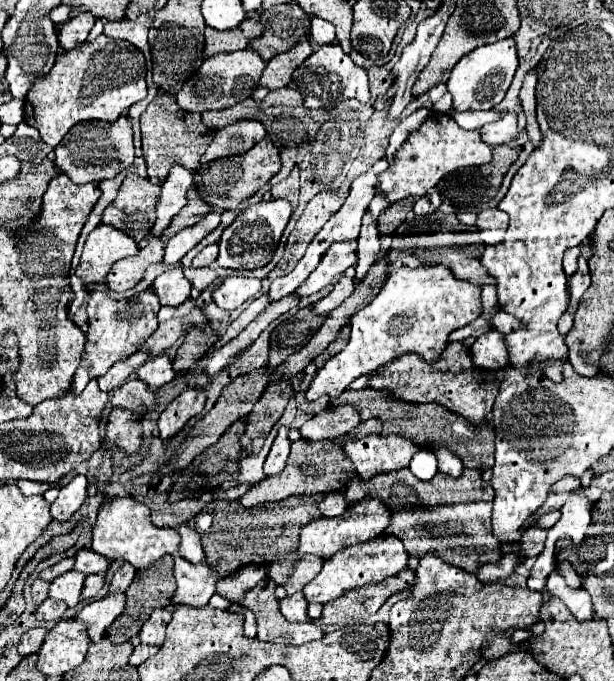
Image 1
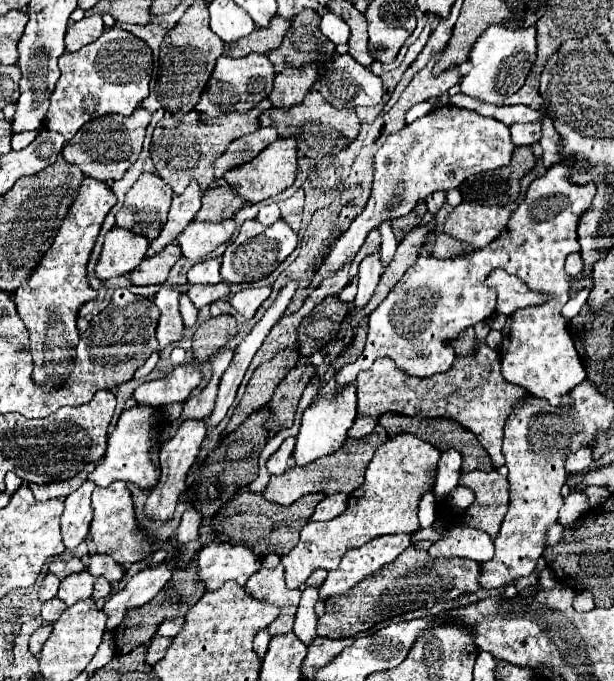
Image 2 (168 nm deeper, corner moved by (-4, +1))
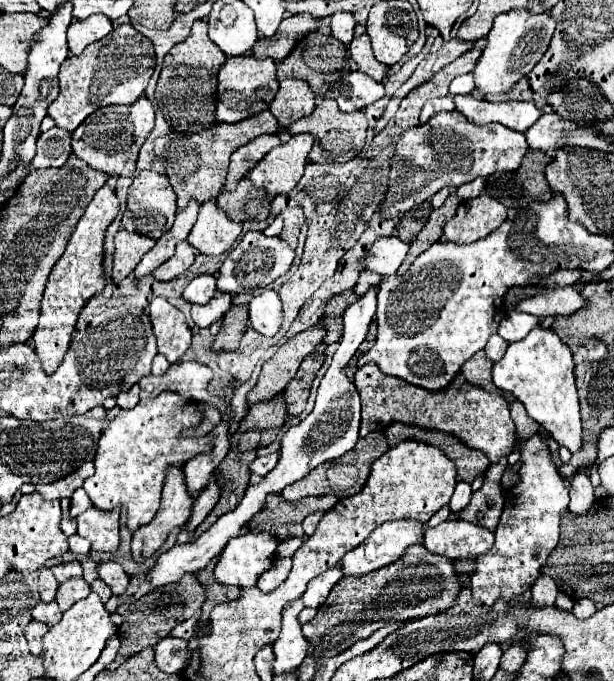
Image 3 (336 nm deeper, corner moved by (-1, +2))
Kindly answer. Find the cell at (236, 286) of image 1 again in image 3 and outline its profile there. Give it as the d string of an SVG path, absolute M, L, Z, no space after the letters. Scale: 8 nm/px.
M264 289L248 301L248 317L252 327L264 337L272 337L282 323L282 303L274 289Z

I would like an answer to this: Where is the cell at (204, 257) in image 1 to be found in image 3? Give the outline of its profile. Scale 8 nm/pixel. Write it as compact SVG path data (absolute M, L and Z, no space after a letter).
M198 275L194 277L186 289L184 289L184 299L190 301L190 303L208 303L208 299L212 299L212 295L216 295L216 277L214 275Z

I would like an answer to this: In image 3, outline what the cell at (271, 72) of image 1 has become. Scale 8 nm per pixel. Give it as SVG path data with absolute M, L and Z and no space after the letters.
M284 79L280 81L280 89L270 103L272 115L278 119L280 127L288 127L304 115L310 115L316 107L316 95L308 87L308 83L300 79Z

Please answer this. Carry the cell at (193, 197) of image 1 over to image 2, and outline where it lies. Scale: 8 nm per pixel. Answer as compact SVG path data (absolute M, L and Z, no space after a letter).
M221 184L217 188L207 190L207 194L203 196L203 206L195 216L195 220L221 222L233 218L245 204L247 200L241 200L239 194L229 184Z

